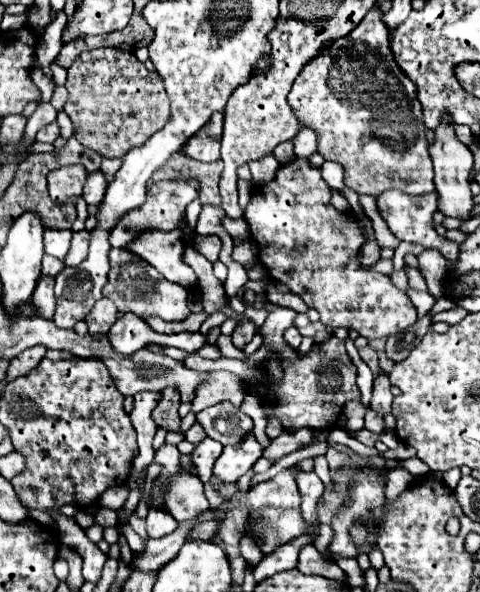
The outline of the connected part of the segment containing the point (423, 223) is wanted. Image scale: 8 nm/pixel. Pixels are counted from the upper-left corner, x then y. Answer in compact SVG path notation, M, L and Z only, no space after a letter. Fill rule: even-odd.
M390 190L384 192L376 198L378 204L378 212L384 218L384 222L388 224L390 232L400 241L420 244L425 248L438 249L447 260L456 260L459 256L460 244L449 241L445 236L441 237L436 233L433 226L433 215L436 210L436 192L430 194L422 194L422 196L408 196L400 190Z

